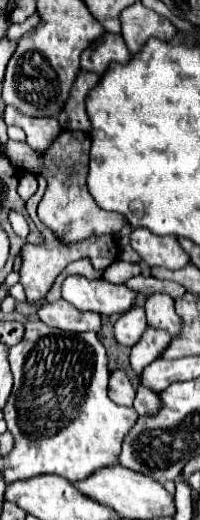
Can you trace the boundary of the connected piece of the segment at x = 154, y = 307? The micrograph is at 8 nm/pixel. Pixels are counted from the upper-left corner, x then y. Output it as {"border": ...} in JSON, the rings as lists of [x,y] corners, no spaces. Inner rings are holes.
{"border":[[[151,294],[145,302],[147,324],[157,330],[165,330],[171,338],[177,338],[181,332],[181,318],[173,308],[173,298],[167,294]]]}

